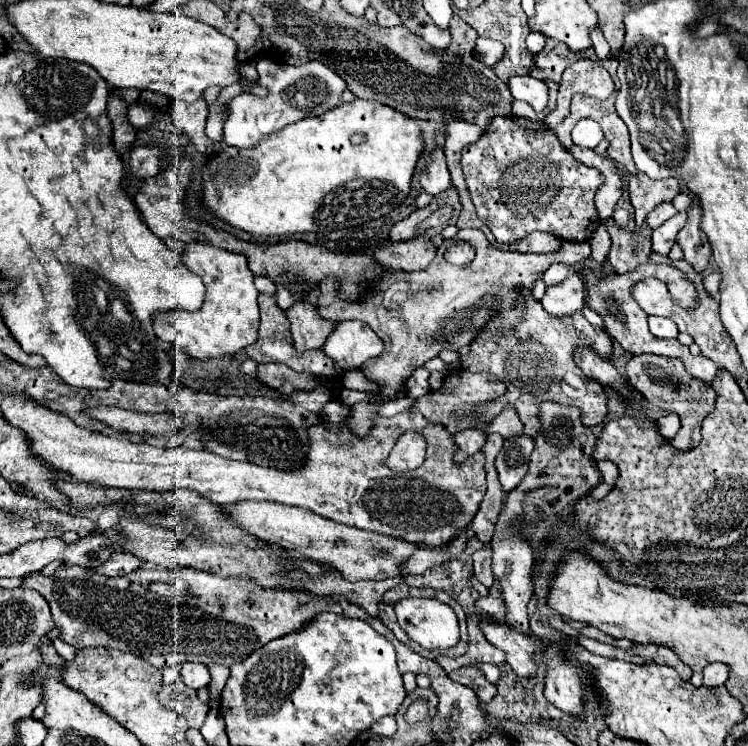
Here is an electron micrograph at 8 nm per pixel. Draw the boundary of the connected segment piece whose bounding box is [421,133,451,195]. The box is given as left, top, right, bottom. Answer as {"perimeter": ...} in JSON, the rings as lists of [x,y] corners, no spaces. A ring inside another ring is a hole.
{"perimeter":[[[437,133],[437,145],[439,147],[433,151],[425,171],[421,173],[421,187],[431,195],[439,195],[451,187],[451,179],[443,155],[443,133]]]}

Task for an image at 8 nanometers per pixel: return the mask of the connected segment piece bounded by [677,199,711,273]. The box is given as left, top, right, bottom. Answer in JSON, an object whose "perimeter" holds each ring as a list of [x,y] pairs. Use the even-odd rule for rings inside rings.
{"perimeter":[[[695,199],[691,209],[687,211],[689,221],[677,235],[677,245],[683,249],[683,259],[697,271],[703,273],[707,269],[711,249],[707,247],[707,239],[703,239],[703,233],[699,231],[699,207],[695,207]]]}

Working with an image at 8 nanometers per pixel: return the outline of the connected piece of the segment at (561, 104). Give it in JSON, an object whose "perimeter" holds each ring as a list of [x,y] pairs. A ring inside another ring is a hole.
{"perimeter":[[[579,59],[563,73],[563,81],[559,85],[557,95],[557,107],[551,111],[551,115],[545,117],[545,123],[551,129],[557,127],[569,115],[569,103],[575,93],[587,93],[599,99],[607,99],[613,89],[613,79],[603,67],[589,59]]]}

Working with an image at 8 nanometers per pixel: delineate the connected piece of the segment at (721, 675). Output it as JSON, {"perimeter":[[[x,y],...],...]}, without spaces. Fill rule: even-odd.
{"perimeter":[[[711,663],[703,669],[703,685],[705,687],[719,687],[727,681],[727,667],[721,665],[721,663]]]}

